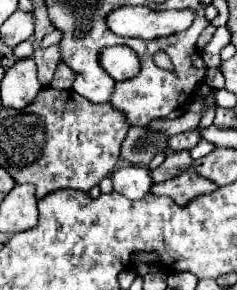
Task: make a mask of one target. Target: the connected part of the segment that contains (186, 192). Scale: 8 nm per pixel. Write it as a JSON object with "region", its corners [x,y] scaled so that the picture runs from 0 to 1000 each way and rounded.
{"region":[[[806,579],[806,586],[772,593],[772,607],[722,614],[705,628],[688,628],[688,634],[646,634],[629,669],[713,676],[747,710],[789,710],[806,690],[907,662],[907,648],[916,641],[890,621],[840,607],[823,593],[823,579]]]}

